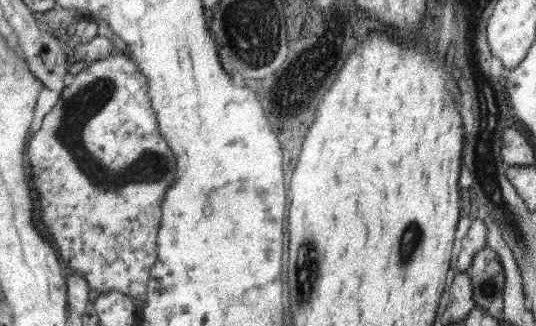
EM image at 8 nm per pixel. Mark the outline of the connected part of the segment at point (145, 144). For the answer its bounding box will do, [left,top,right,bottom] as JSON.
[26,49,176,307]

